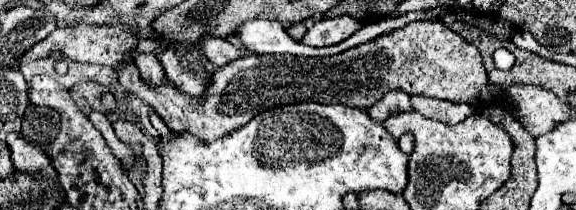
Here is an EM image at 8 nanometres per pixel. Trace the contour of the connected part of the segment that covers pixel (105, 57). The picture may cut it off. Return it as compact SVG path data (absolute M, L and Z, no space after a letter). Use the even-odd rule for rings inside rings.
M76 25L76 27L66 27L66 29L56 29L52 35L48 35L44 41L40 41L38 45L34 45L30 51L26 51L26 55L18 61L26 63L30 59L40 59L40 57L48 57L50 51L58 51L68 57L74 59L78 63L100 63L100 65L110 65L110 67L120 67L120 59L124 57L126 51L136 47L136 35L122 29L122 27L90 27L90 25Z

